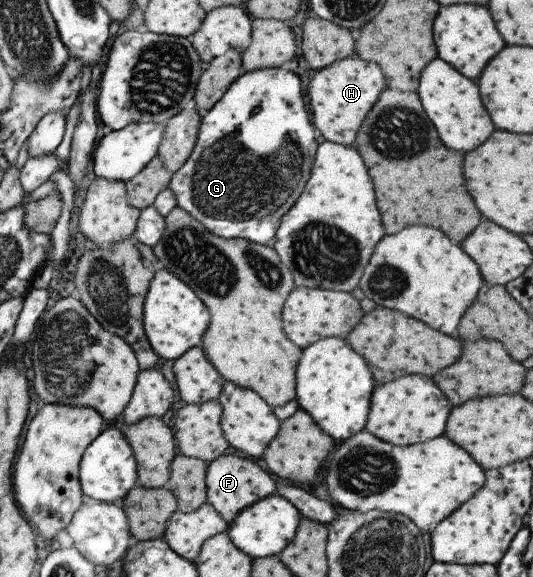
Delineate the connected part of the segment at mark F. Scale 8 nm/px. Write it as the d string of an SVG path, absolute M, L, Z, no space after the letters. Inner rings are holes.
M233 453L221 454L206 464L205 470L206 502L229 523L243 508L250 506L259 499L275 493L276 483L249 458L239 457Z

